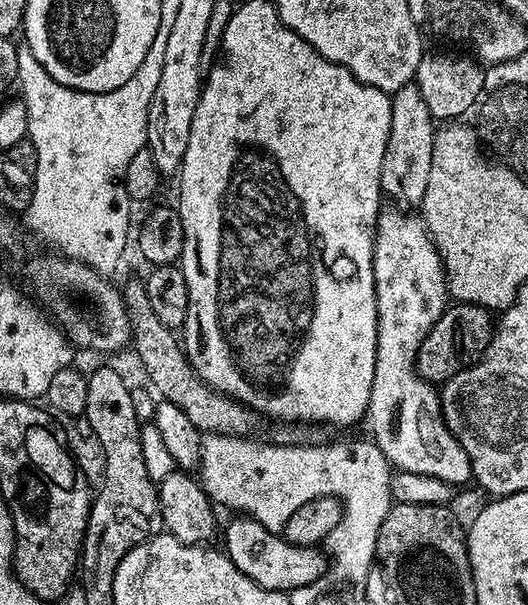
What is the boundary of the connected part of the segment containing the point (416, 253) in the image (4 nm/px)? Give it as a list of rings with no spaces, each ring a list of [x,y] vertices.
[[[381,210],[376,221],[376,234],[372,245],[372,264],[376,282],[376,364],[374,385],[370,389],[366,423],[372,426],[371,438],[382,449],[393,468],[410,473],[425,474],[453,485],[472,479],[472,466],[452,431],[444,424],[440,413],[440,396],[437,388],[428,383],[416,371],[416,354],[420,342],[442,317],[449,306],[448,281],[444,274],[444,262],[436,252],[428,226],[419,214],[407,215],[407,210]]]

